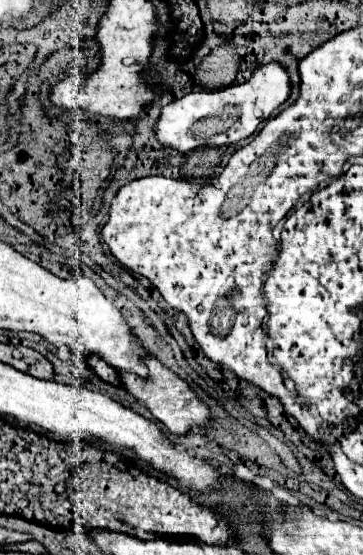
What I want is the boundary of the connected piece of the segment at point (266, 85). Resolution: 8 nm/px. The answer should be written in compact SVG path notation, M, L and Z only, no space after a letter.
M282 64L260 66L250 80L232 84L214 92L190 92L160 110L154 124L154 138L176 152L190 152L202 146L236 144L254 134L258 124L266 120L290 94L290 78Z

